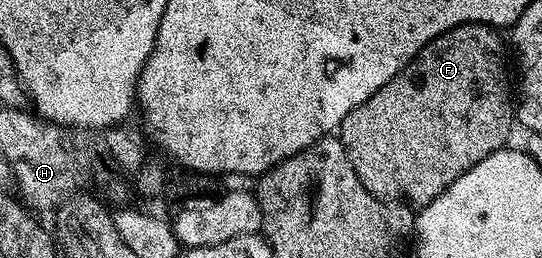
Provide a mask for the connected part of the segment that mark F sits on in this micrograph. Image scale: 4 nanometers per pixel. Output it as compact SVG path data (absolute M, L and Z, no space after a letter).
M462 24L451 28L445 34L430 40L401 71L393 78L389 78L389 82L385 82L385 86L381 86L381 90L377 90L377 94L373 94L368 100L361 102L361 106L357 106L353 110L349 110L349 114L345 114L345 118L338 126L337 135L339 141L345 146L345 150L349 154L349 162L353 162L353 170L357 170L357 178L361 178L365 190L372 192L378 200L402 202L415 210L424 208L453 182L457 182L457 178L461 178L461 174L465 174L473 166L477 166L477 162L489 158L489 154L499 151L510 141L507 139L511 136L511 124L513 126L513 84L512 81L511 84L507 81L507 68L503 65L503 40L499 36L502 35L488 24Z

